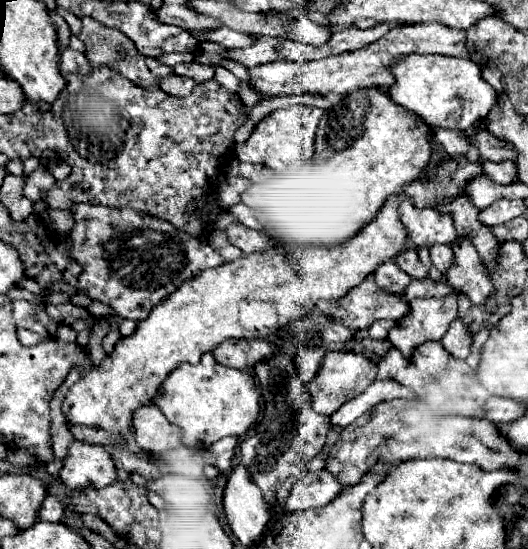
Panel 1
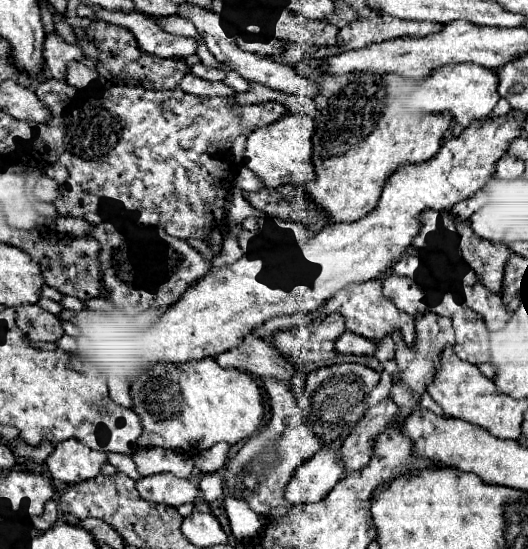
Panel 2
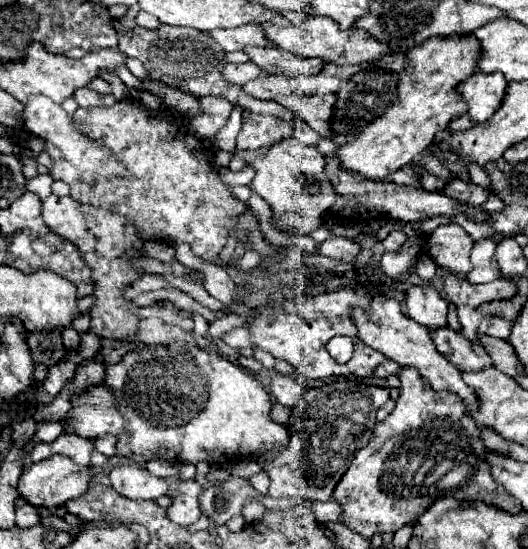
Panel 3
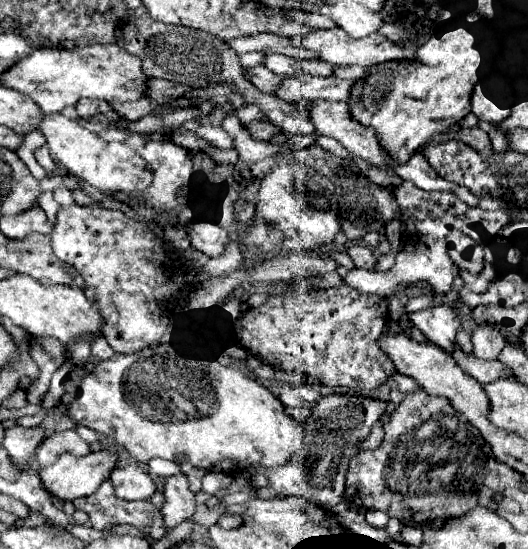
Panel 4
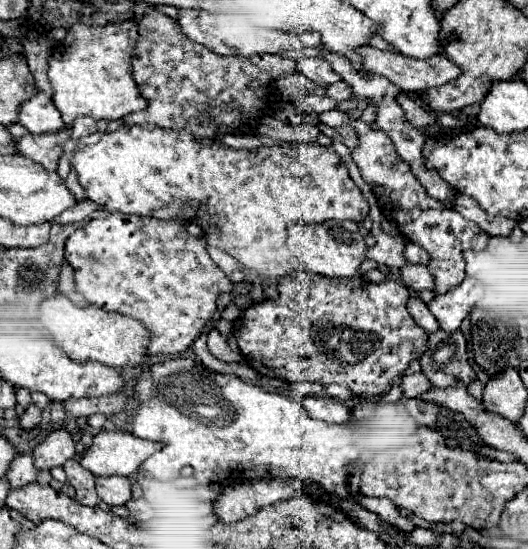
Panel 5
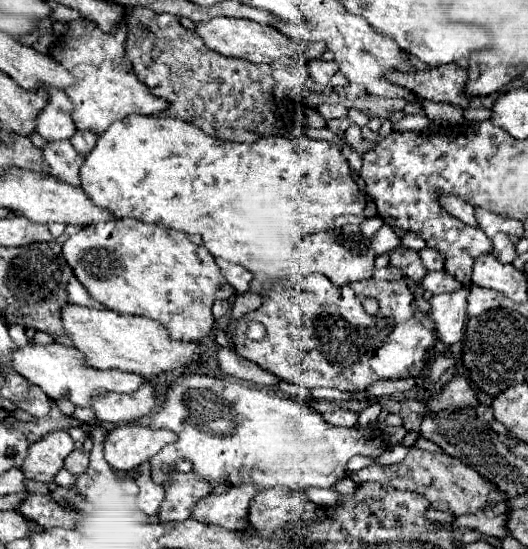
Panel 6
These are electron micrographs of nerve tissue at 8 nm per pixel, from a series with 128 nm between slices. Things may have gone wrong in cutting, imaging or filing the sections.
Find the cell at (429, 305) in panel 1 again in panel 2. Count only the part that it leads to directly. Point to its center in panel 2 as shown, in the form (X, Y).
(417, 363)

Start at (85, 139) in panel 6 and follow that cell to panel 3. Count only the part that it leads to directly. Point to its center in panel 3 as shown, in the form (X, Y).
(87, 98)

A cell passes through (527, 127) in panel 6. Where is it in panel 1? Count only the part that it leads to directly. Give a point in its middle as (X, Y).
(448, 92)

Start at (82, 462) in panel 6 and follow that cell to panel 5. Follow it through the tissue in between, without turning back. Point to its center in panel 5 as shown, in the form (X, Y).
(83, 482)

